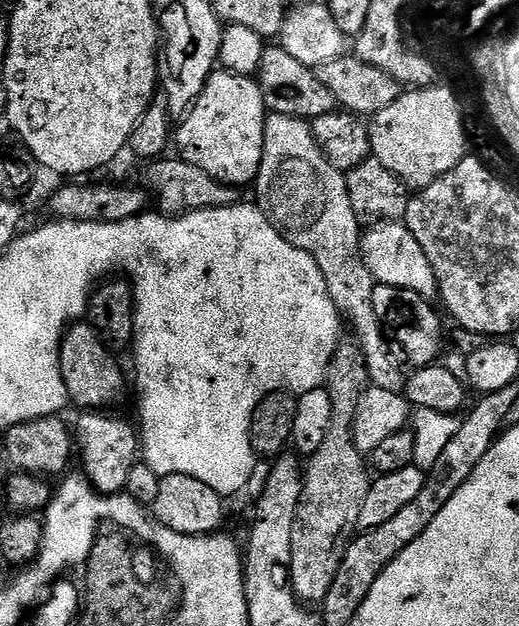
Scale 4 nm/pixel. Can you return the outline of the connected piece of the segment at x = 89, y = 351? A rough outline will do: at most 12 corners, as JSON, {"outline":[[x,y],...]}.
{"outline":[[90,323],[59,348],[70,404],[107,411],[123,397],[123,369]]}

